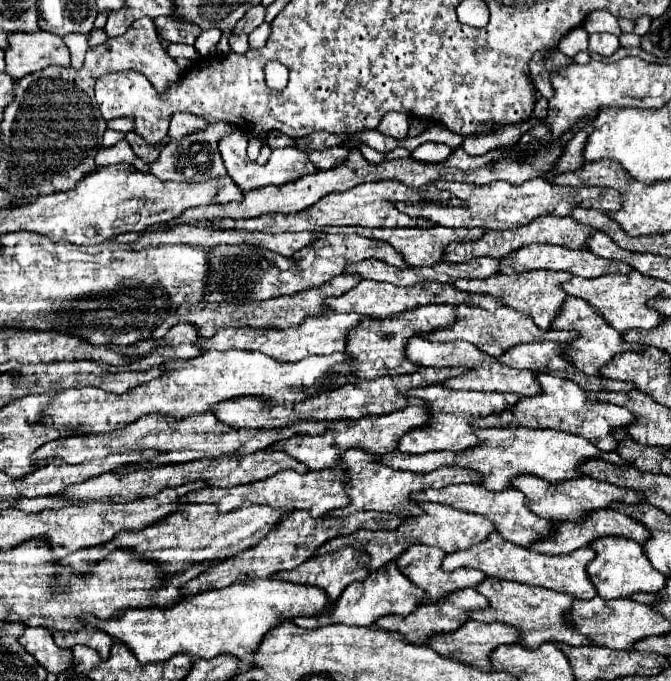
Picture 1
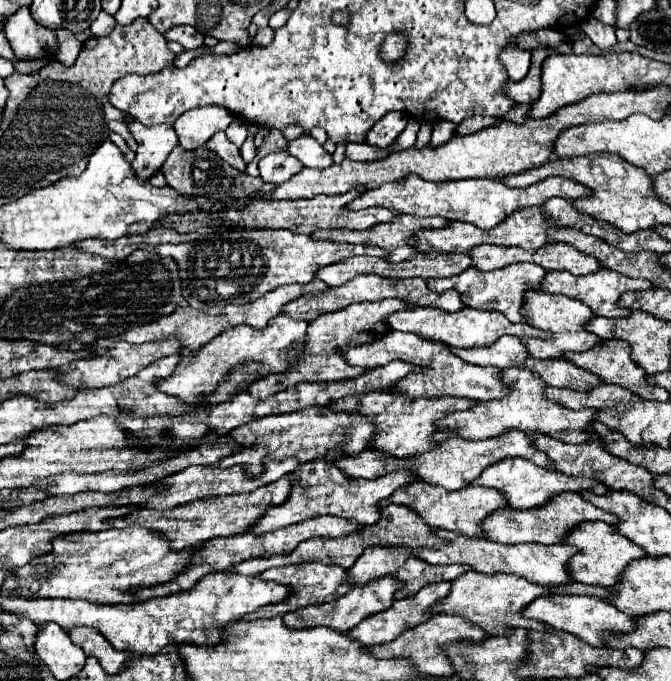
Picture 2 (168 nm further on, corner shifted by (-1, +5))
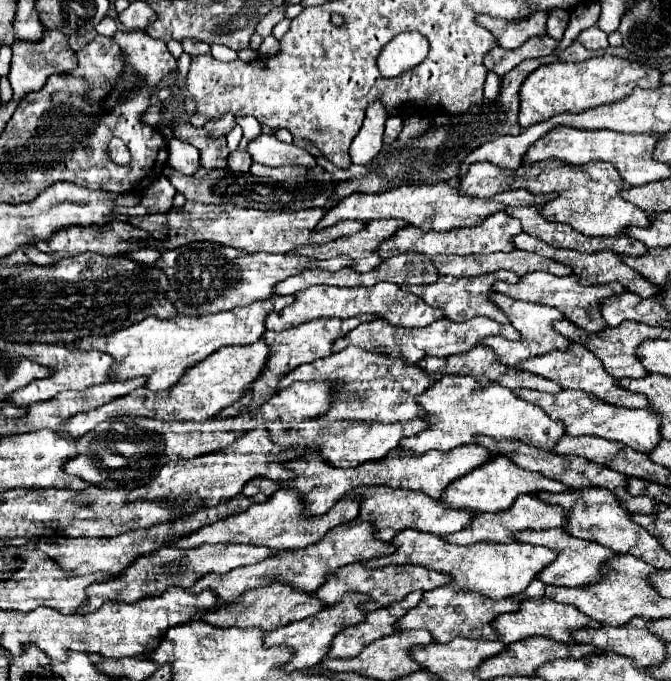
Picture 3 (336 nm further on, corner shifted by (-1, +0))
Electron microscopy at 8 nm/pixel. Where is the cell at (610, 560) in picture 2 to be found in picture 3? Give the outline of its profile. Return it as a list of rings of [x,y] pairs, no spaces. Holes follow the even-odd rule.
[[[550,528],[550,530],[542,530],[542,532],[534,532],[534,530],[522,530],[516,532],[514,538],[518,542],[528,542],[528,544],[536,544],[536,546],[546,546],[550,550],[556,550],[556,562],[552,562],[552,566],[546,566],[546,570],[542,570],[536,578],[542,580],[544,584],[554,584],[554,586],[588,586],[600,580],[600,570],[604,566],[606,560],[610,560],[614,556],[612,550],[596,544],[596,542],[588,542],[588,540],[580,540],[574,538],[570,534],[564,534],[562,528]]]

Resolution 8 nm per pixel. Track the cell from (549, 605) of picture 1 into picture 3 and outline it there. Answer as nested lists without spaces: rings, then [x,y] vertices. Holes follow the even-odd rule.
[[[440,586],[436,590],[430,590],[424,594],[424,598],[420,600],[420,604],[412,610],[408,610],[408,614],[404,614],[404,618],[400,618],[400,622],[396,622],[396,628],[400,630],[412,630],[412,628],[422,628],[428,630],[432,634],[432,638],[436,642],[448,642],[452,638],[458,636],[468,636],[468,638],[498,638],[498,634],[492,630],[490,622],[504,614],[504,612],[516,612],[520,608],[518,600],[512,598],[504,598],[504,600],[490,600],[484,598],[482,594],[470,594],[470,592],[456,592],[452,586]]]

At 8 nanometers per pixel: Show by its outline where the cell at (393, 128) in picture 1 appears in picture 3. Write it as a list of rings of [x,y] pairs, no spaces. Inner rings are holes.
[[[388,116],[386,132],[384,132],[384,146],[390,146],[398,138],[400,132],[402,132],[402,118],[400,116]]]

